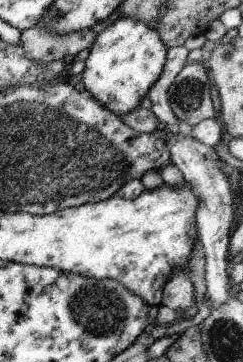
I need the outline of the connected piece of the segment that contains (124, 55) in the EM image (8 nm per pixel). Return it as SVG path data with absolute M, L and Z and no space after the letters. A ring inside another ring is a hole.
M113 17L111 24L96 34L89 48L81 72L85 91L118 117L132 112L162 72L166 49L158 34L140 20Z

